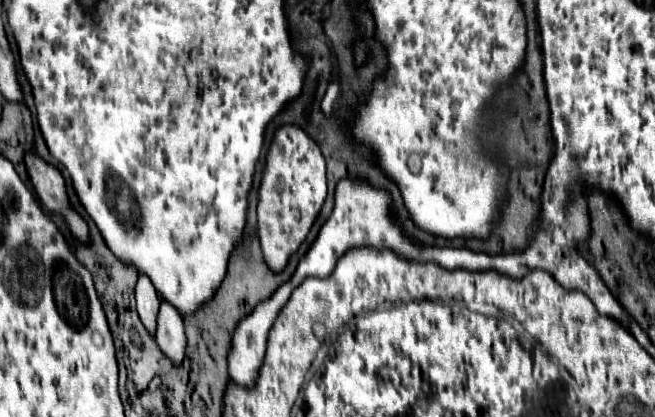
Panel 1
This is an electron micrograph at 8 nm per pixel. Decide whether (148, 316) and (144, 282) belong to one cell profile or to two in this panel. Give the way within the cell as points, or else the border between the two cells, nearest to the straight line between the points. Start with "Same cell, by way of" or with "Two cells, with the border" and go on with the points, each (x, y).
Same cell, by way of (147, 299)

